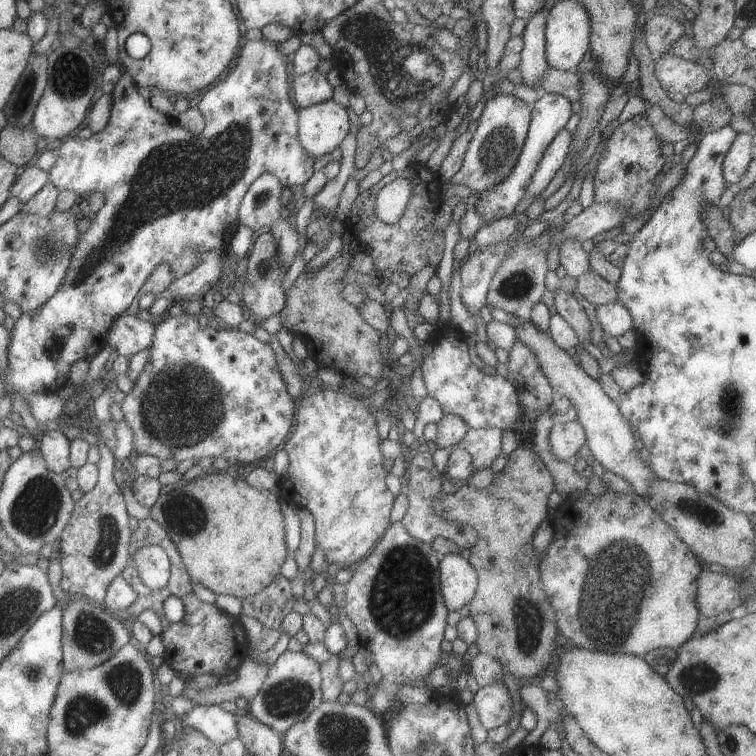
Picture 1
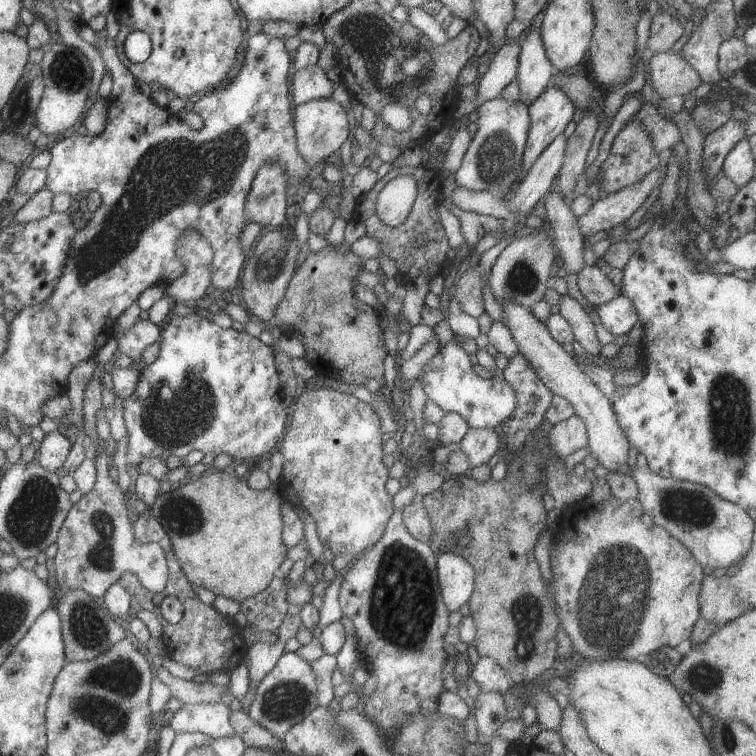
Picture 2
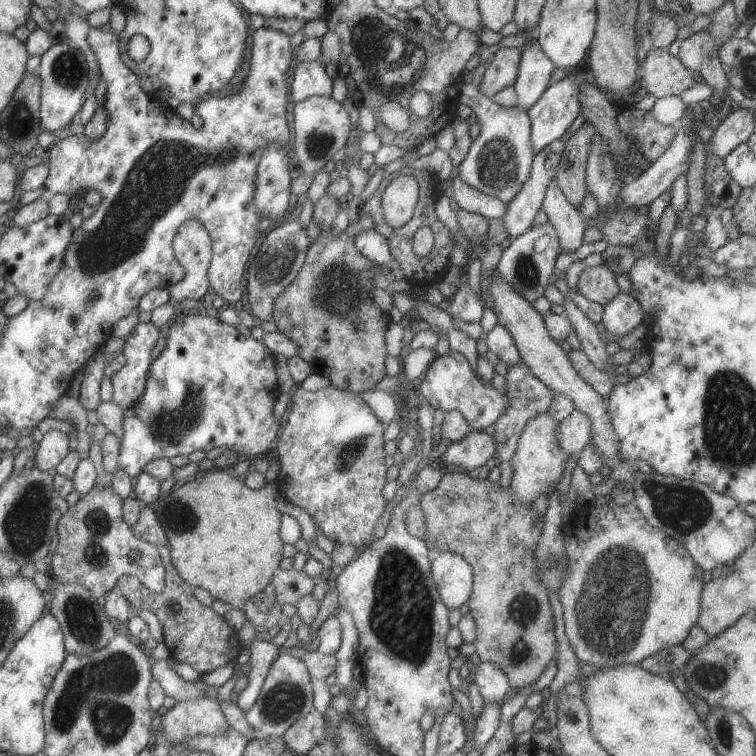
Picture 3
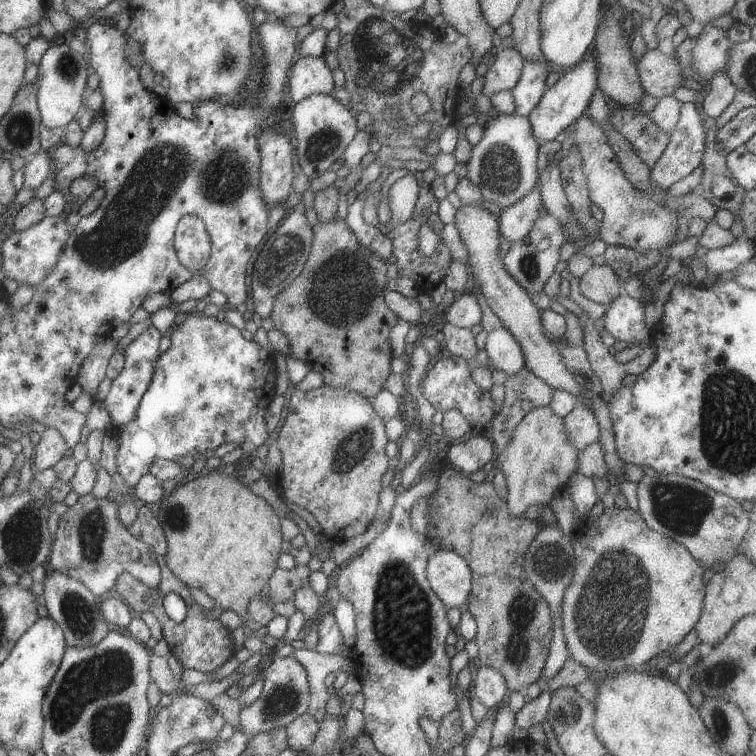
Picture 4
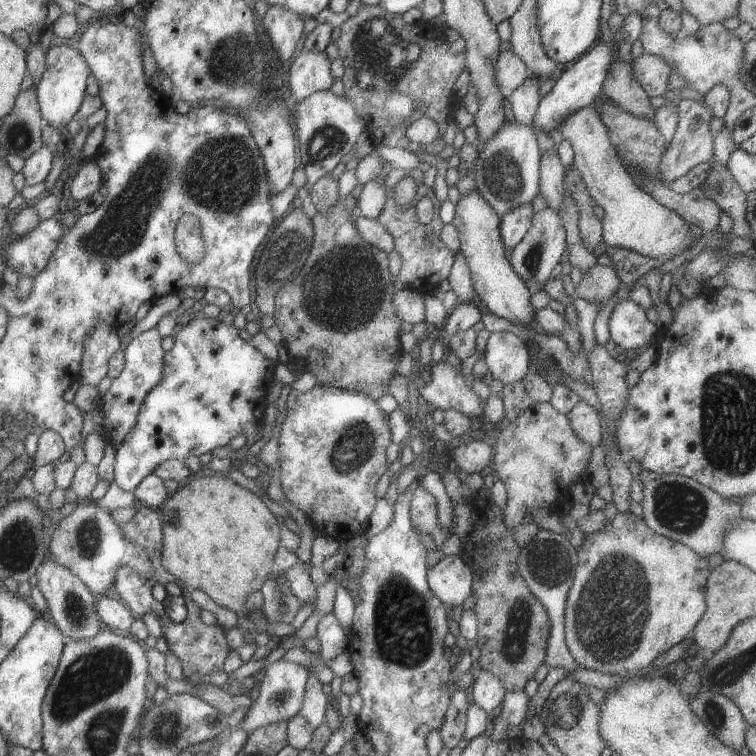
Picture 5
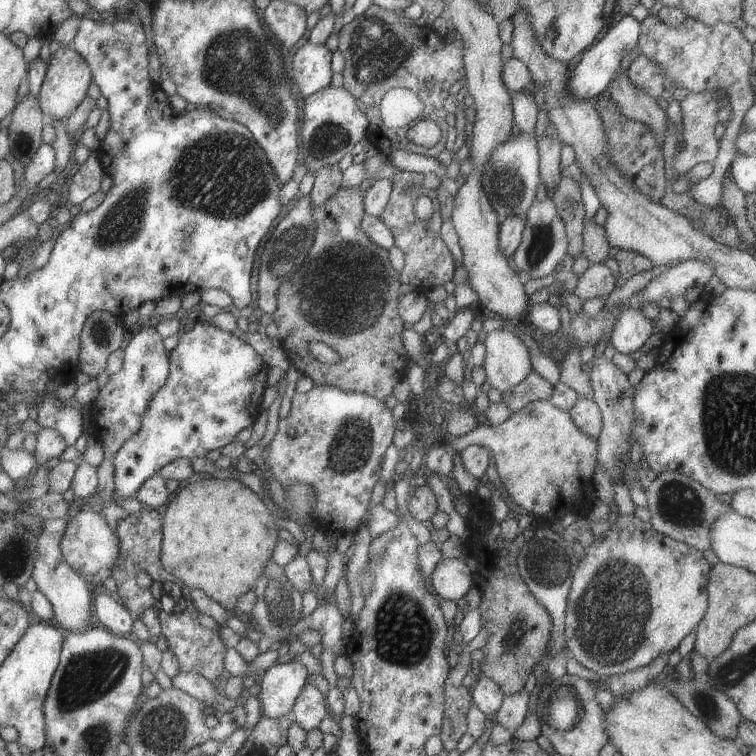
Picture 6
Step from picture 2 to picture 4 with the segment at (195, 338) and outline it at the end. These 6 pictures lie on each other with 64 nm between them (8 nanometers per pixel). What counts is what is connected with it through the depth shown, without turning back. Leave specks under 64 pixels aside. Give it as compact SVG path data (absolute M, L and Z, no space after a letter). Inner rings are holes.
M198 309L189 314L183 323L179 323L171 332L172 346L168 352L162 354L159 361L156 363L156 374L154 382L151 384L150 390L145 394L142 399L142 404L138 411L138 416L120 432L120 450L118 453L118 474L124 479L127 487L133 491L139 485L139 482L145 475L150 473L151 466L155 462L163 459L176 461L178 458L195 454L204 455L207 450L219 448L221 444L229 444L235 442L239 444L243 451L244 456L251 458L256 454L261 454L264 449L264 444L269 437L269 430L267 430L267 408L271 404L272 397L276 391L276 382L278 381L278 367L274 354L269 353L265 348L262 348L257 342L252 340L245 340L245 336L241 334L239 328L227 324L222 320L221 315L215 318L204 316Z

